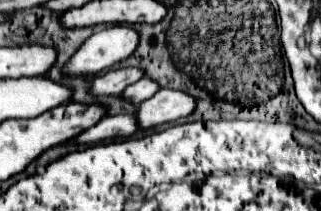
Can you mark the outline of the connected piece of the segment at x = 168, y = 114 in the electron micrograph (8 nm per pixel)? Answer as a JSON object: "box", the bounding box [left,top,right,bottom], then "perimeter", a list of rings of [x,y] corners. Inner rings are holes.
{"box":[133,89,195,129],"perimeter":[[[159,89],[151,99],[143,101],[133,113],[139,129],[151,129],[161,123],[177,121],[193,113],[195,99],[183,91]]]}

